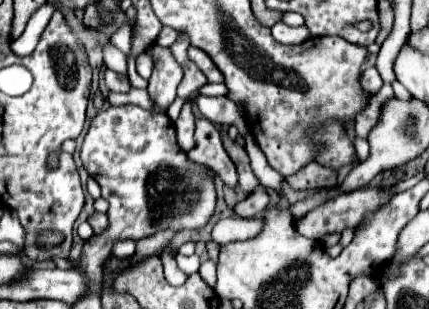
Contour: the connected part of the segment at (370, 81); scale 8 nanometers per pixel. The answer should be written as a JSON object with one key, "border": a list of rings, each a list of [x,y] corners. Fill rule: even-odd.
{"border":[[[376,68],[364,70],[362,76],[360,76],[360,86],[362,86],[362,88],[368,88],[368,94],[370,94],[370,96],[372,96],[374,92],[378,92],[378,90],[382,88],[382,78],[380,78],[378,70],[376,70]]]}

